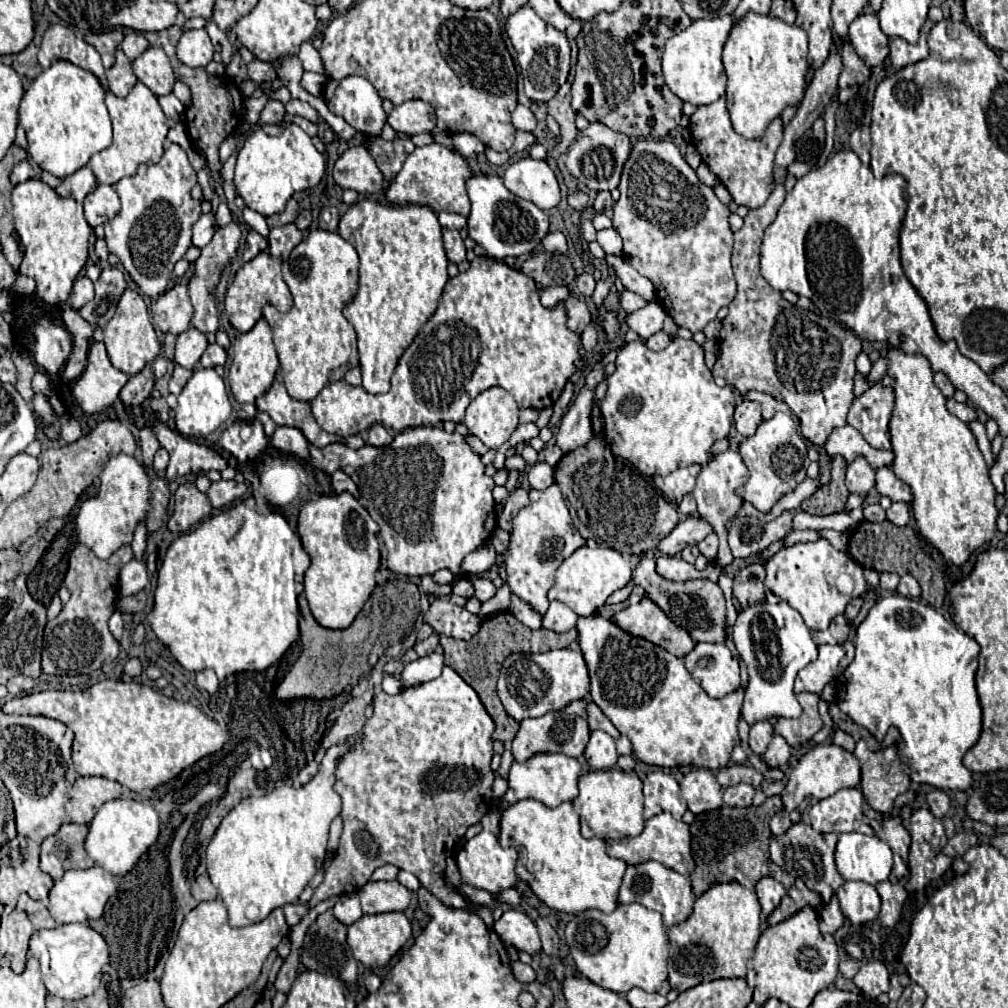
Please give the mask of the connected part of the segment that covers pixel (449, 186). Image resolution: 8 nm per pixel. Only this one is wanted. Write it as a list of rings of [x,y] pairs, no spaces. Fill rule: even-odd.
[[[440,144],[420,146],[406,158],[396,178],[386,180],[386,200],[392,204],[420,204],[420,206],[430,206],[436,212],[446,210],[468,216],[470,206],[464,186],[468,174],[472,174],[472,170],[458,152],[452,152]]]

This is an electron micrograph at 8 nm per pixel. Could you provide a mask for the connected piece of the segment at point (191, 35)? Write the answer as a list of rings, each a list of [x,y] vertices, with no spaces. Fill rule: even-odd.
[[[206,28],[184,32],[178,42],[176,54],[178,60],[190,68],[206,66],[214,56],[214,46],[210,42],[210,36],[206,34]]]

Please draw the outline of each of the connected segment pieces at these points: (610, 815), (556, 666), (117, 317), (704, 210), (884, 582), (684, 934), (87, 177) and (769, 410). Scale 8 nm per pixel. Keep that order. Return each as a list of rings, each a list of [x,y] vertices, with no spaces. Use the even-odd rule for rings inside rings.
[[[618,766],[610,770],[590,770],[588,774],[580,776],[578,788],[580,794],[574,800],[574,808],[580,816],[584,838],[620,840],[628,836],[638,836],[644,830],[642,780],[636,774],[628,774]]]
[[[560,648],[544,654],[510,654],[502,664],[498,678],[498,696],[506,712],[522,722],[524,718],[538,718],[550,710],[562,710],[574,700],[586,698],[590,692],[588,668],[582,652]]]
[[[130,288],[124,290],[124,294],[116,306],[114,318],[106,324],[104,344],[106,344],[108,356],[110,356],[110,362],[114,364],[114,368],[126,372],[128,376],[138,374],[146,364],[154,362],[154,358],[158,356],[160,342],[158,342],[158,336],[156,336],[154,326],[150,322],[146,302],[136,290],[130,290]]]
[[[636,140],[634,142],[634,148],[632,148],[632,154],[628,158],[628,162],[624,164],[624,170],[622,170],[622,180],[620,180],[620,200],[614,204],[614,214],[612,214],[612,224],[614,224],[614,230],[620,234],[620,238],[624,240],[624,260],[630,262],[642,276],[650,278],[654,288],[656,288],[656,300],[664,306],[664,310],[672,316],[672,320],[682,326],[682,328],[688,328],[690,332],[698,332],[698,330],[704,330],[704,326],[716,318],[716,312],[722,308],[722,306],[728,306],[736,294],[736,282],[734,282],[734,272],[732,272],[732,266],[730,266],[730,252],[732,252],[732,230],[728,226],[728,216],[730,216],[730,210],[716,198],[716,194],[712,192],[710,186],[704,186],[694,170],[688,166],[688,162],[680,156],[680,150],[668,142],[668,140]]]
[[[884,572],[884,574],[880,574],[880,588],[894,592],[894,590],[896,590],[896,586],[898,586],[898,580],[900,580],[900,576],[898,576],[898,574]]]
[[[738,882],[714,884],[694,902],[694,912],[682,924],[668,930],[670,960],[668,982],[674,990],[684,992],[696,984],[716,978],[744,978],[748,960],[760,938],[760,904],[752,890]]]
[[[82,166],[72,176],[66,176],[62,184],[56,188],[56,192],[64,198],[74,198],[76,202],[82,202],[86,194],[90,194],[96,188],[96,176],[88,166]]]
[[[751,390],[744,396],[748,400],[756,400],[762,404],[762,418],[772,418],[776,412],[790,412],[790,408],[784,402],[774,400],[770,395]]]

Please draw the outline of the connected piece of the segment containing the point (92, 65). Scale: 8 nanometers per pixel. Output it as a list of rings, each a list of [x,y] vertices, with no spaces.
[[[54,24],[44,32],[38,60],[42,68],[48,68],[56,60],[70,60],[72,64],[92,72],[100,80],[100,84],[106,88],[106,74],[104,74],[100,54],[96,52],[94,46],[78,38],[68,26]]]

